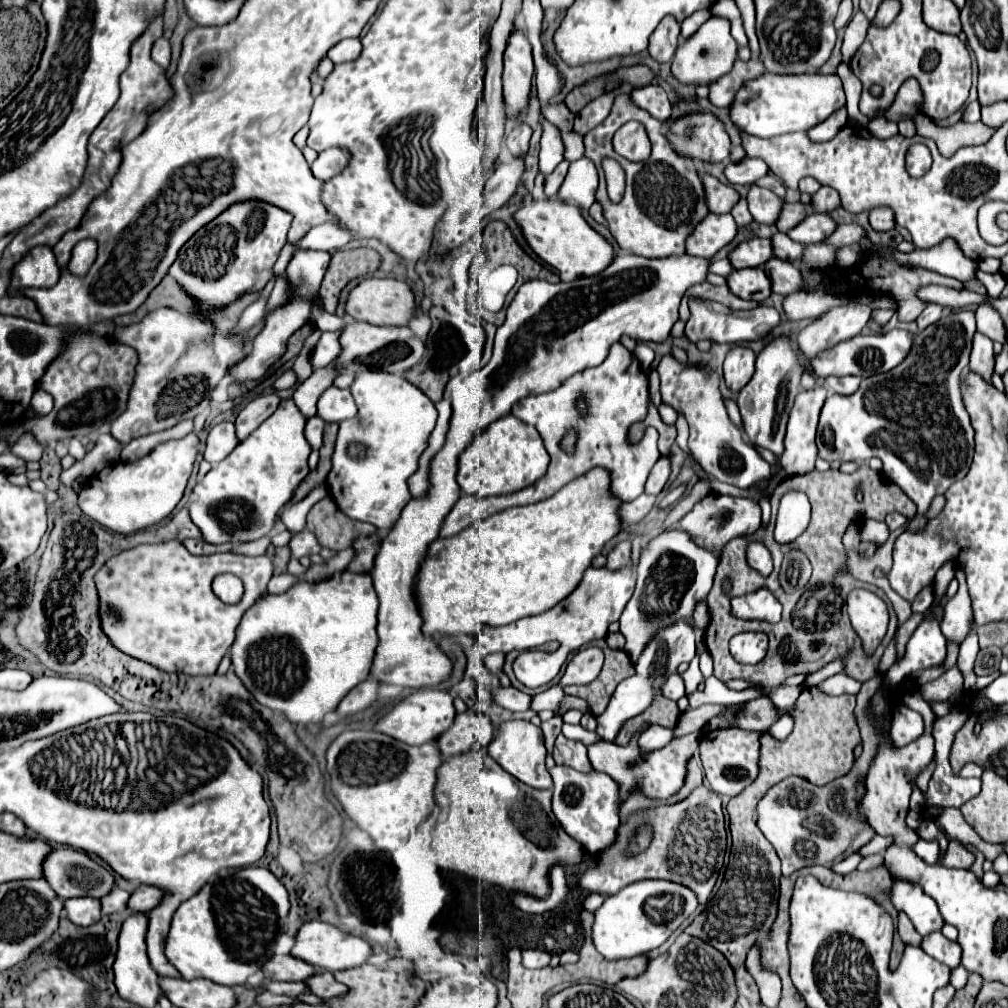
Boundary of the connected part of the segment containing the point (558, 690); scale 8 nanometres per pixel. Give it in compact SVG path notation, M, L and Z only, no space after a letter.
M553 685L553 687L549 687L547 691L543 691L543 693L539 693L539 695L533 697L531 709L533 709L535 713L539 713L539 711L543 711L543 709L551 709L555 715L561 715L559 711L561 711L561 701L563 701L563 697L565 697L563 687L561 687L561 685Z

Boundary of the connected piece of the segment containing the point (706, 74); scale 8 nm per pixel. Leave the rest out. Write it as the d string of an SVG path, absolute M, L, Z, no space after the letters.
M711 17L709 21L705 21L699 27L697 33L693 33L689 39L685 39L677 47L677 53L675 53L673 65L671 65L671 73L681 85L695 85L695 87L697 85L711 85L719 77L727 75L733 69L733 63L737 61L739 45L731 37L729 27L731 27L729 19L725 19L725 17Z

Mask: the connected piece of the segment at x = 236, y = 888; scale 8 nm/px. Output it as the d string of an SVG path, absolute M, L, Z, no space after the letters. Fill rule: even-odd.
M223 869L175 911L165 945L167 959L187 981L203 977L229 987L245 985L263 967L261 955L267 953L269 941L277 941L287 913L287 891L269 869Z

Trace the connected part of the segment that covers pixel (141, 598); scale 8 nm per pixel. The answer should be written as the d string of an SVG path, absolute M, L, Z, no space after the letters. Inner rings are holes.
M179 539L161 541L161 543L143 543L131 549L125 549L111 557L97 573L95 587L99 593L99 619L101 631L119 651L147 661L149 665L167 671L167 673L185 673L185 675L213 675L221 659L229 653L235 627L239 625L243 613L265 593L267 583L275 573L275 565L267 555L247 557L235 551L213 553L207 557L191 555ZM231 573L239 577L245 585L245 595L237 605L223 603L211 589L211 583L217 575Z

